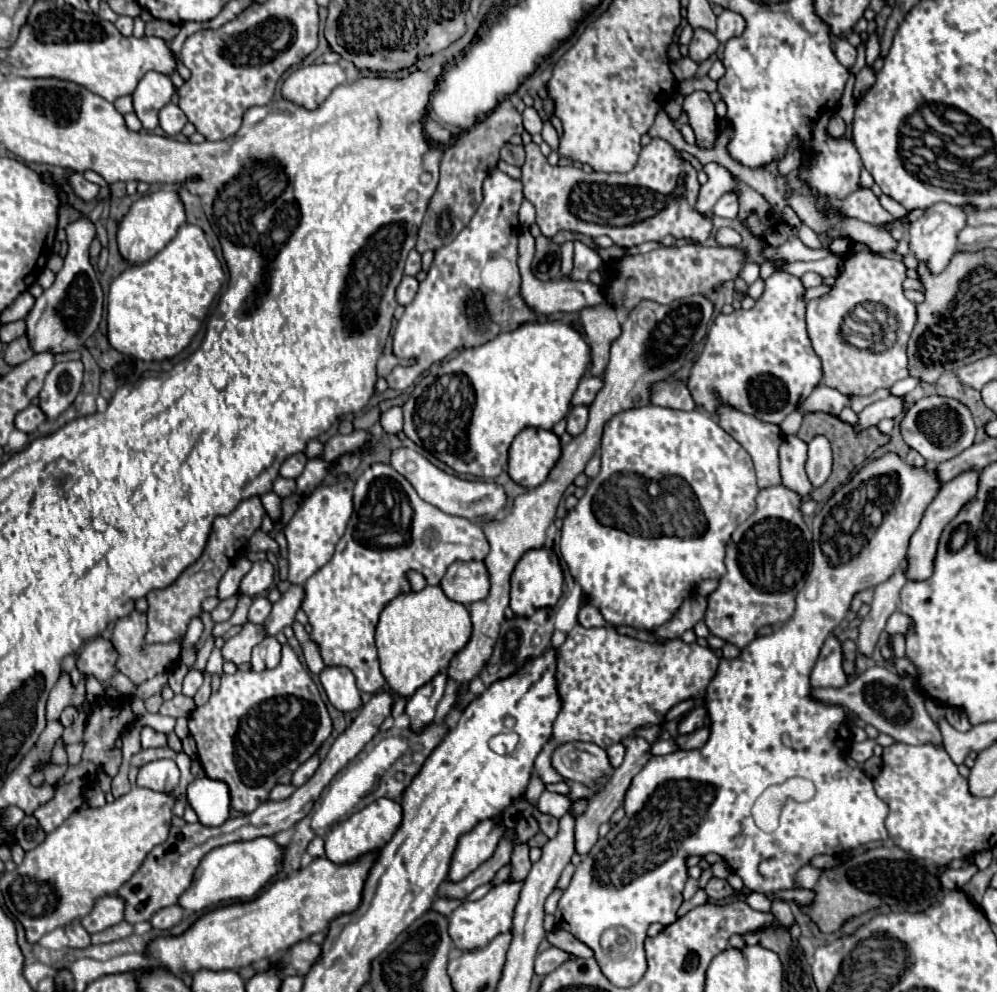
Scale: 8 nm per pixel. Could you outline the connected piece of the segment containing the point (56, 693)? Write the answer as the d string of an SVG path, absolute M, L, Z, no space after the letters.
M63 675L57 685L53 687L51 695L49 695L49 701L47 701L47 721L55 721L59 719L61 711L65 707L79 707L85 699L85 687L83 683L79 683L77 687L71 685L69 681L69 675Z

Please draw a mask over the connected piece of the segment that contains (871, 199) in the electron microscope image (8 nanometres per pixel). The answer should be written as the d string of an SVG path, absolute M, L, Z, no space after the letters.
M857 189L847 199L833 201L833 205L837 209L841 209L843 213L847 213L849 217L855 217L855 219L861 219L861 221L867 221L867 223L887 225L887 223L893 221L893 215L889 215L881 207L879 199L869 189Z

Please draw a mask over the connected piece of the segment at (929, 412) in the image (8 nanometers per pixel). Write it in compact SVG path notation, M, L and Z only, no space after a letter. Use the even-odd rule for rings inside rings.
M927 397L917 401L907 411L901 423L901 431L907 445L919 451L929 463L943 463L947 459L953 459L955 455L971 447L975 439L975 425L969 409L963 403L947 397Z

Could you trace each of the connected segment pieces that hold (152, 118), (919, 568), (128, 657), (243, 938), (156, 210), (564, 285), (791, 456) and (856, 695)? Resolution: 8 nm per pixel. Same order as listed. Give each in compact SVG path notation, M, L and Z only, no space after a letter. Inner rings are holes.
M149 71L143 75L137 89L133 91L133 107L147 131L153 131L159 125L157 113L161 107L165 107L171 101L173 93L175 87L169 75L157 71Z
M969 469L969 471L963 471L959 473L955 479L951 479L949 483L941 485L935 499L929 503L929 507L925 509L923 513L923 519L921 519L921 525L919 529L913 533L911 537L911 543L909 543L909 571L907 571L907 579L913 579L913 581L923 581L927 579L931 573L933 573L933 559L935 559L935 553L937 553L937 543L939 543L939 537L941 537L941 531L945 529L945 525L957 515L957 511L961 511L961 507L965 503L969 503L969 499L975 497L977 493L977 483L979 483L979 471L975 469Z
M131 611L127 617L119 619L113 627L113 635L111 635L111 643L117 651L117 669L127 675L135 685L155 677L157 673L165 673L171 669L171 665L177 661L179 657L179 641L167 643L167 645L147 645L143 641L143 635L147 631L147 623L145 623L147 615L139 613L139 611Z
M377 851L375 853L367 853L361 859L355 859L351 863L343 863L337 865L333 861L329 861L327 857L319 857L315 859L309 867L299 869L297 875L289 875L285 879L279 879L275 883L271 883L269 889L265 889L263 893L259 893L255 899L251 899L249 903L233 903L227 907L219 907L215 911L205 913L189 931L185 931L179 937L159 937L149 945L149 955L159 959L171 973L195 973L199 969L241 969L245 965L257 963L263 957L271 959L277 957L279 951L287 951L289 947L293 947L299 941L309 939L313 933L325 931L329 927L329 923L333 919L337 919L343 913L353 913L359 903L361 903L361 895L363 895L363 885L365 879L369 875L369 869L373 867L373 863L377 861Z
M159 189L155 193L149 193L141 199L137 199L129 213L123 217L121 225L119 225L119 233L117 233L117 241L119 241L119 253L123 255L123 259L127 263L143 263L149 261L153 255L157 255L157 251L161 251L161 247L165 247L165 243L169 243L173 239L173 235L177 233L177 229L185 223L185 207L183 201L179 197L177 189Z
M524 228L519 235L519 270L522 278L521 299L523 303L533 309L537 315L557 315L559 313L575 313L583 307L591 307L597 303L609 303L603 295L599 285L593 285L589 281L557 281L557 283L543 283L537 277L533 277L531 263L535 254L535 238L531 237L529 228Z
M795 435L785 437L781 447L779 447L779 459L781 459L783 485L797 491L801 497L809 497L811 483L809 483L807 473L805 473L807 443Z
M871 667L839 689L813 689L813 697L825 703L839 703L841 707L847 707L859 719L873 725L879 733L891 735L895 741L907 745L943 745L941 731L925 711L923 695L919 693L915 679L899 677L897 673L893 675L885 667Z

